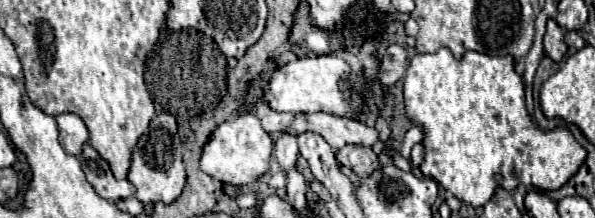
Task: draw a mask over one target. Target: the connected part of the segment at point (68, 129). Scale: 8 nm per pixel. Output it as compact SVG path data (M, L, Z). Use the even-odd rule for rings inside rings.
M60 114L56 116L58 132L60 132L60 144L64 150L72 156L80 156L82 148L88 144L90 132L84 126L84 122L76 114Z

